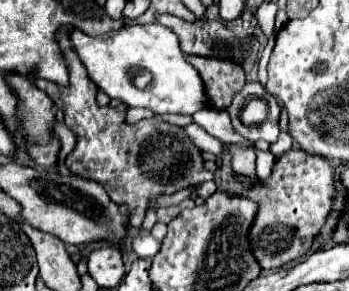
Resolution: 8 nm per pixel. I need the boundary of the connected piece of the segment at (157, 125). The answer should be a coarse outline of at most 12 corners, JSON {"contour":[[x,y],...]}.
{"contour":[[57,32],[69,86],[33,80],[81,128],[65,166],[141,228],[149,200],[209,178],[161,118],[125,122]]}

